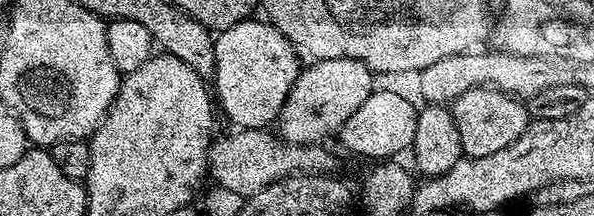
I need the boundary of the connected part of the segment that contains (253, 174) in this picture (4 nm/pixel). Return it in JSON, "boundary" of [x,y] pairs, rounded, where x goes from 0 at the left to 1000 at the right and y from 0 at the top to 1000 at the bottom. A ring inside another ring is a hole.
{"boundary":[[[412,588],[391,602],[391,625],[357,639],[348,708],[348,787],[360,861],[387,875],[421,912],[446,875],[468,829],[485,829],[490,810],[540,810],[562,796],[564,736],[549,699],[549,676],[535,662],[478,662],[455,602]]]}

